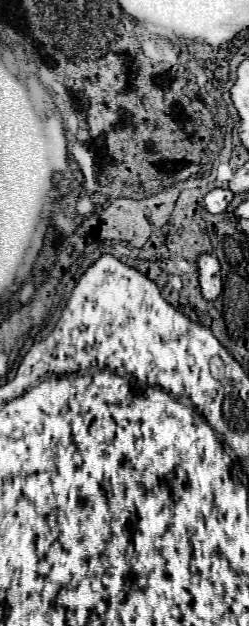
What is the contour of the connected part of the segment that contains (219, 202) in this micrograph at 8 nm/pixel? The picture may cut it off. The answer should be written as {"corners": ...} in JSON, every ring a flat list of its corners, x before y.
{"corners":[[213,189,205,195,203,203,209,213,223,213,231,203,231,199,233,199,233,193,229,189]]}

